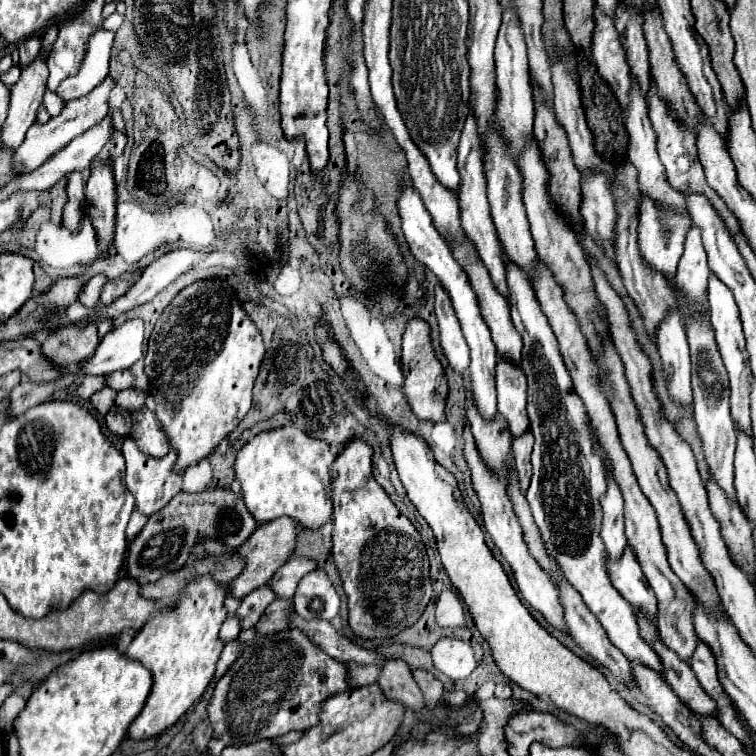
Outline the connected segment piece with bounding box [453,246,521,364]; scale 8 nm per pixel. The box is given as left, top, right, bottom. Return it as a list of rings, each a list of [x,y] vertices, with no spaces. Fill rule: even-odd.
[[[473,246],[473,248],[453,248],[453,256],[457,258],[457,262],[459,262],[459,264],[463,266],[463,270],[467,272],[469,282],[471,282],[475,294],[477,294],[477,300],[479,300],[479,306],[481,306],[481,316],[483,316],[483,320],[487,322],[487,326],[489,326],[489,330],[491,330],[491,338],[493,338],[493,342],[495,342],[495,346],[497,346],[497,356],[507,358],[507,360],[513,360],[515,364],[519,364],[519,358],[521,358],[521,336],[519,336],[519,332],[513,328],[513,322],[509,320],[509,304],[507,304],[505,296],[501,296],[501,294],[493,288],[493,284],[491,284],[491,280],[489,280],[489,272],[483,268],[483,264],[481,264],[481,260],[479,260],[479,256],[477,256],[475,246]]]

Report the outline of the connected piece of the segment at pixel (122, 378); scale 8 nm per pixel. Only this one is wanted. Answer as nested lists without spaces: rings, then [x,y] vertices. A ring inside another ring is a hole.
[[[121,370],[121,372],[113,372],[107,376],[107,384],[115,390],[125,390],[131,388],[135,384],[135,376],[131,370]]]

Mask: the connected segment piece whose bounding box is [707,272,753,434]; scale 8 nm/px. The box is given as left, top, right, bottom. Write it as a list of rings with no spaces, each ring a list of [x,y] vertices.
[[[711,272],[709,274],[709,314],[711,314],[711,326],[715,330],[717,336],[717,346],[719,352],[723,356],[723,364],[729,372],[729,382],[731,382],[731,416],[737,424],[737,428],[749,432],[749,384],[753,380],[751,368],[749,368],[749,354],[745,348],[745,338],[743,338],[743,330],[741,330],[741,320],[739,320],[739,312],[737,312],[737,304],[733,300],[733,294],[729,292],[729,288]]]

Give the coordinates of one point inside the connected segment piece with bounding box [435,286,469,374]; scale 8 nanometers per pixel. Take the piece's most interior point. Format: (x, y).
(453, 342)

